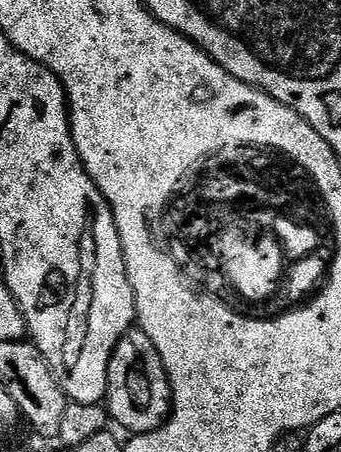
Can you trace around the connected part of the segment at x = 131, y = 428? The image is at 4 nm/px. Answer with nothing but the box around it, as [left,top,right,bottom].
[103,327,173,435]

